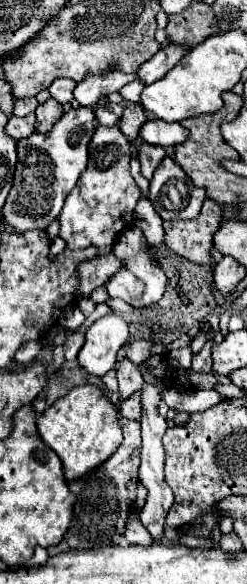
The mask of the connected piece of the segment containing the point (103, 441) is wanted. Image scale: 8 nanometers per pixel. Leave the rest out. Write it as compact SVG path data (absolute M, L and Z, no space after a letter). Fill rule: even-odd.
M81 385L57 399L37 419L37 429L47 447L51 447L61 463L67 481L79 479L89 469L101 465L121 445L123 435L119 427L119 411L97 385Z

